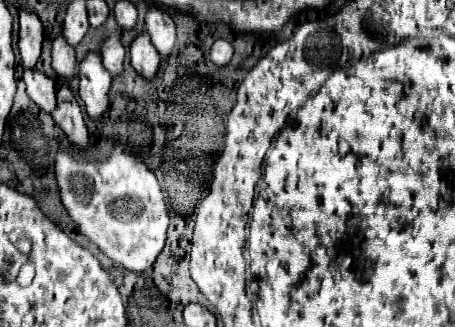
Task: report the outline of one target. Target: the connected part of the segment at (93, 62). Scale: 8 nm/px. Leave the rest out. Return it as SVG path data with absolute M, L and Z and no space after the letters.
M86 54L86 58L78 66L78 78L78 94L86 106L86 114L92 120L102 120L104 114L110 110L108 92L112 86L112 76L108 76L108 70L102 66L98 54Z

